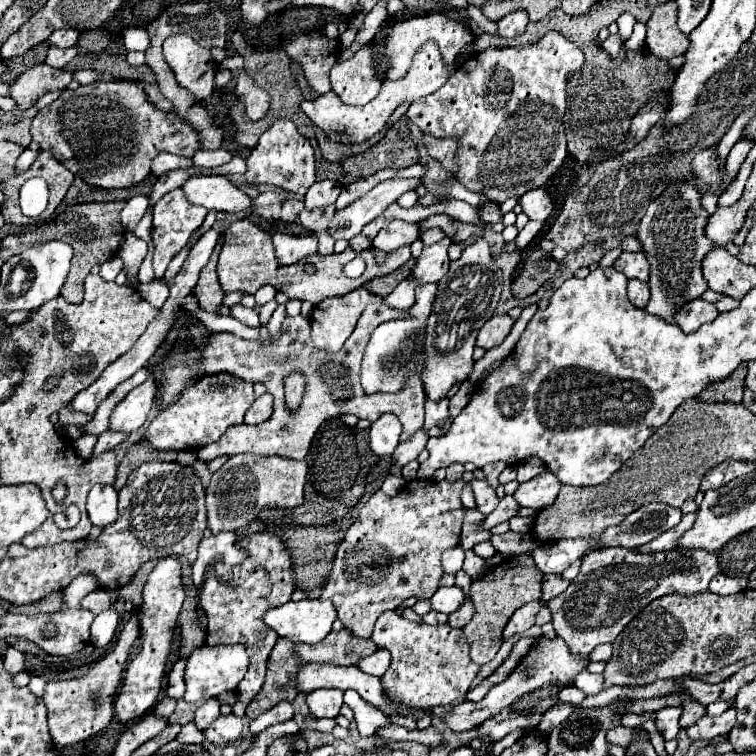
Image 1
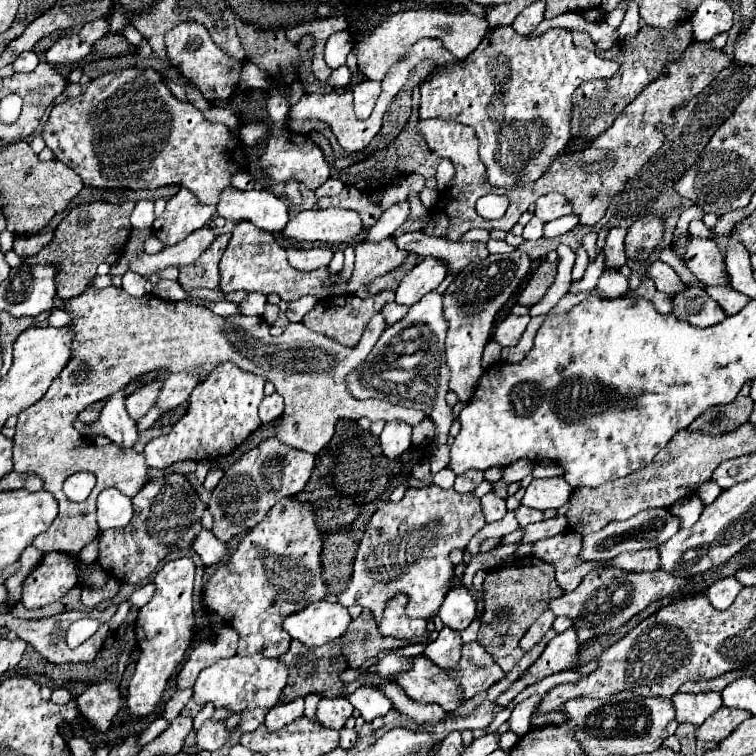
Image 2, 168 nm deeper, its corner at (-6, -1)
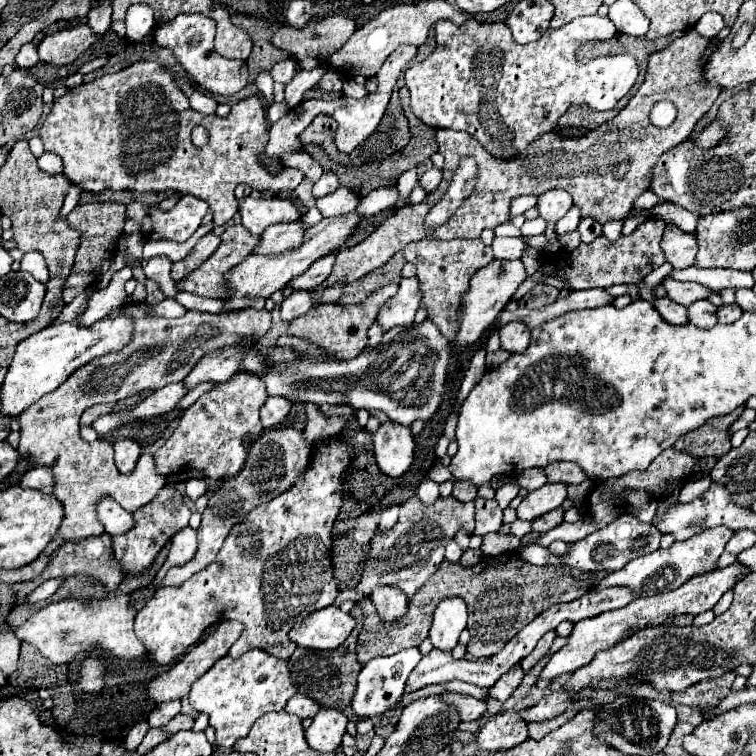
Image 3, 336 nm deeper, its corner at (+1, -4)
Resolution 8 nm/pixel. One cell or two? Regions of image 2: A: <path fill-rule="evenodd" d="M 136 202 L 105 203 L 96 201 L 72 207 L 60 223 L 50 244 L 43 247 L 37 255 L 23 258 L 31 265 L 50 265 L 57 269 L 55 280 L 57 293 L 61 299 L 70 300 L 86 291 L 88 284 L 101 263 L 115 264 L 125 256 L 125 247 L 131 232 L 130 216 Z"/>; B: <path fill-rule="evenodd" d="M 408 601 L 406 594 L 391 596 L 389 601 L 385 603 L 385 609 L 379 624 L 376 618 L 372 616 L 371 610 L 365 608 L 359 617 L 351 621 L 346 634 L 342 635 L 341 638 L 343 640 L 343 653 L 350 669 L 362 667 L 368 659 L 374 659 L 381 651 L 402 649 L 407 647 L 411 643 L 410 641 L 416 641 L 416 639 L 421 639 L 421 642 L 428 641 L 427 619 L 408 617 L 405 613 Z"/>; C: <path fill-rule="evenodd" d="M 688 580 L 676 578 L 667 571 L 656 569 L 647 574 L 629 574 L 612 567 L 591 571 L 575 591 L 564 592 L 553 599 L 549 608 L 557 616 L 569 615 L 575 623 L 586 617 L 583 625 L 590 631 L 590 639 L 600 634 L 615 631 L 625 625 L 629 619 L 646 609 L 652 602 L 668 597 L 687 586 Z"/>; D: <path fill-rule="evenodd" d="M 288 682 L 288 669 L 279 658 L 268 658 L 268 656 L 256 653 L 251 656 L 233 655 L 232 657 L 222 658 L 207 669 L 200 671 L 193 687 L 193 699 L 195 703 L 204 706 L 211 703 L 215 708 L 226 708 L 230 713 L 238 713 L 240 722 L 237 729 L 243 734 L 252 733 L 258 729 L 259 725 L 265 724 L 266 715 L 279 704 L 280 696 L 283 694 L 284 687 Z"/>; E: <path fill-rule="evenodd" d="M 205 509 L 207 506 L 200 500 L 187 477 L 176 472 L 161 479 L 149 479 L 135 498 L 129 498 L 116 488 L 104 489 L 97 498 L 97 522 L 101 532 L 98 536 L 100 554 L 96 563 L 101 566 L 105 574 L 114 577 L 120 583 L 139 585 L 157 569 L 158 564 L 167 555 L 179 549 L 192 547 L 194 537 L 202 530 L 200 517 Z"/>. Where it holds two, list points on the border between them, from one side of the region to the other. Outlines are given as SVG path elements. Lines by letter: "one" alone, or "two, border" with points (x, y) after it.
A: one
B: two, border (379, 624), (378, 629), (382, 634), (405, 638), (409, 641)
C: one
D: one
E: two, border (131, 498), (132, 516), (129, 521), (123, 527), (107, 528), (101, 531)

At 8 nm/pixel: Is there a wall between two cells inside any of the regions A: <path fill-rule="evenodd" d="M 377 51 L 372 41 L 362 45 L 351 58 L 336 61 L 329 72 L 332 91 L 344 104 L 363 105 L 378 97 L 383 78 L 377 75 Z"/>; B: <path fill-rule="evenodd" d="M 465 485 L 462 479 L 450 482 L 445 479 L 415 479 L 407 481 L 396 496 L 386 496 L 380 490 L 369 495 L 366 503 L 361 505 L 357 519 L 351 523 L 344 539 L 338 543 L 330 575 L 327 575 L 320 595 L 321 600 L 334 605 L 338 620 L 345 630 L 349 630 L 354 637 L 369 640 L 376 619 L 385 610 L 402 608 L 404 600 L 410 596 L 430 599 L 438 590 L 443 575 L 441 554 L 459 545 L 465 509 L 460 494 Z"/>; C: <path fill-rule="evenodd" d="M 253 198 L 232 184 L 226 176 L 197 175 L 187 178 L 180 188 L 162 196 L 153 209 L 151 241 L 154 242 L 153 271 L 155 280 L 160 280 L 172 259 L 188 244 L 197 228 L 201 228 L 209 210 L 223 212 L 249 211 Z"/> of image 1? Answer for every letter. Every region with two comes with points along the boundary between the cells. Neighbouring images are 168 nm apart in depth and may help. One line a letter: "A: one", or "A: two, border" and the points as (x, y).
A: one
B: one
C: two, border (180, 187), (183, 195), (190, 202), (199, 204), (208, 210)

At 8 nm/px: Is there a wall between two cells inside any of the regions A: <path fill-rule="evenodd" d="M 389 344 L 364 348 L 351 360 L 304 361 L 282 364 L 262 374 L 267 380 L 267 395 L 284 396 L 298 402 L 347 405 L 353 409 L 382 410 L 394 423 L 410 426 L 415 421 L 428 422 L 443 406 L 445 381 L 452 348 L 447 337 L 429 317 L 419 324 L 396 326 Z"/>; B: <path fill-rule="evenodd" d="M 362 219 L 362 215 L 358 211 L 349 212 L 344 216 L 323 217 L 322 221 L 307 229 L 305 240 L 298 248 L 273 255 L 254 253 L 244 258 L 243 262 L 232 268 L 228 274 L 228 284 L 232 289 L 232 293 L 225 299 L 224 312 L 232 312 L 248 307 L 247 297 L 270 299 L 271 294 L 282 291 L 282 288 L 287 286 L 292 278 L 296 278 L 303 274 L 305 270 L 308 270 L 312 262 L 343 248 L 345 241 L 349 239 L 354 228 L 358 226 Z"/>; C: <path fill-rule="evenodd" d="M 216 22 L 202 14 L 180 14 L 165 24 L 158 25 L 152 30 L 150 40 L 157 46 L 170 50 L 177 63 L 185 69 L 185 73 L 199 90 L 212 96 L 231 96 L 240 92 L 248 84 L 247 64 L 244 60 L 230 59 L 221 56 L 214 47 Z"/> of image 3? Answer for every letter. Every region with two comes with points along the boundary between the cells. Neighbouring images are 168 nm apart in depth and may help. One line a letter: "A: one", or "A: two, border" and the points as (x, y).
A: one
B: one
C: one

